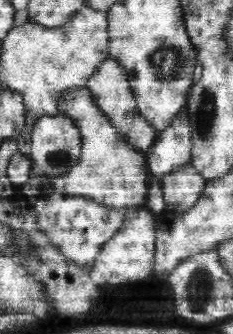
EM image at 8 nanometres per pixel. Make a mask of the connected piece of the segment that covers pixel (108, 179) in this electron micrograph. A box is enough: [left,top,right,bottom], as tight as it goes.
[39,86,148,209]

